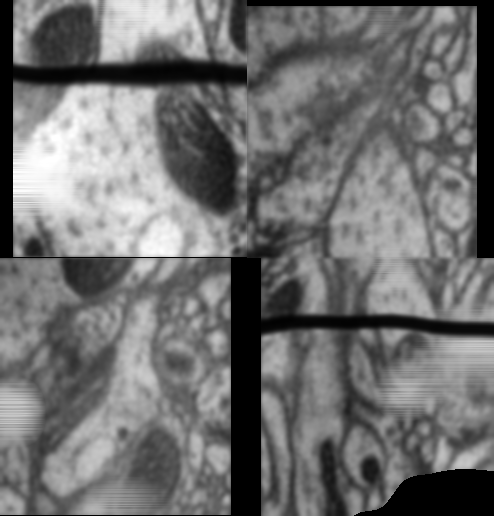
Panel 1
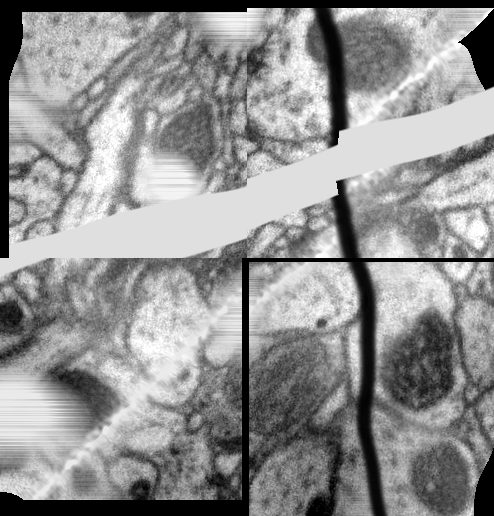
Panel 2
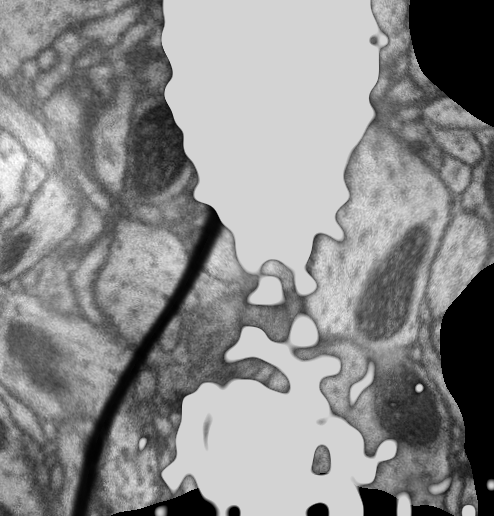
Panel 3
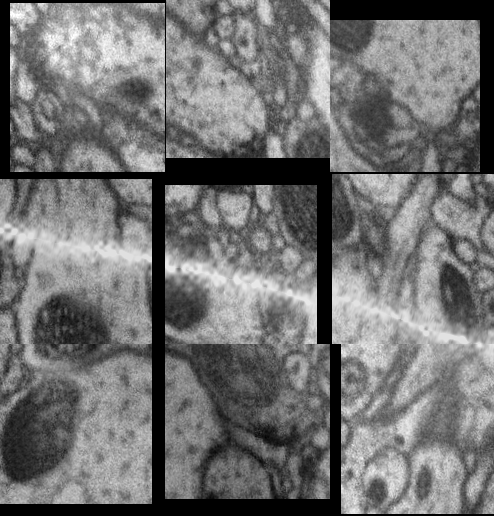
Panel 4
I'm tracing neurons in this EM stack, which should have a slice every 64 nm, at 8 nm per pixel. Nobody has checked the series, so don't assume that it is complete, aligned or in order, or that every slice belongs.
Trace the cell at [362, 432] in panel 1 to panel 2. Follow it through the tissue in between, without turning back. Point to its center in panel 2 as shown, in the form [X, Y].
[134, 478]

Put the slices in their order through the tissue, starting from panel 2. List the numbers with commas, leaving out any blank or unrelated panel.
2, 3, 4, 1

